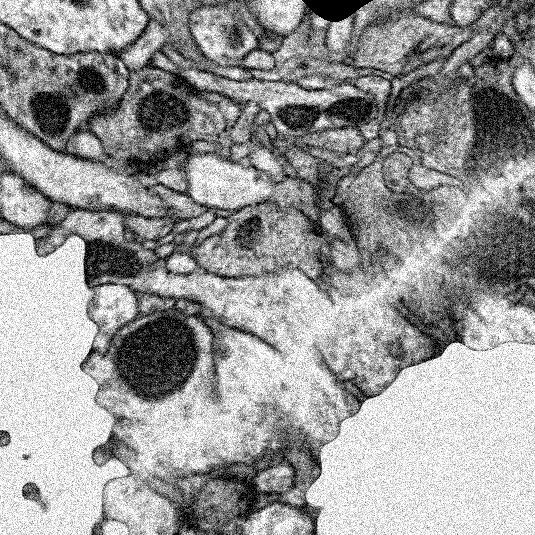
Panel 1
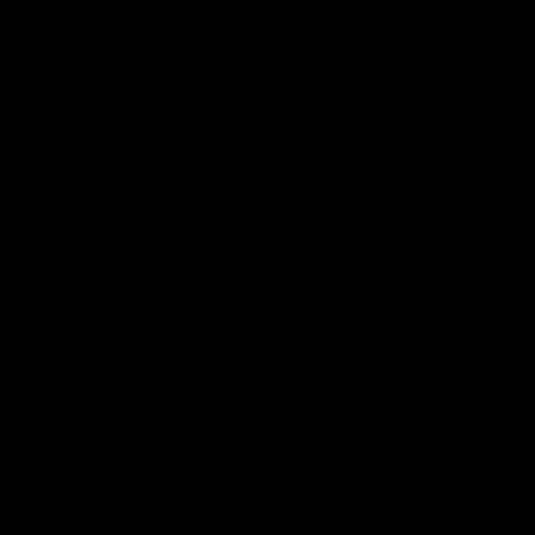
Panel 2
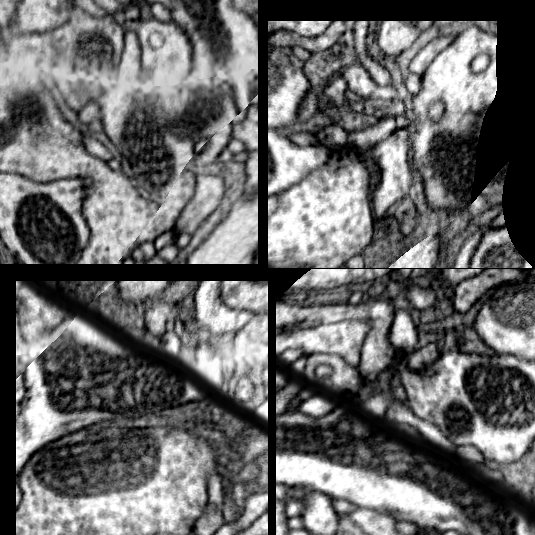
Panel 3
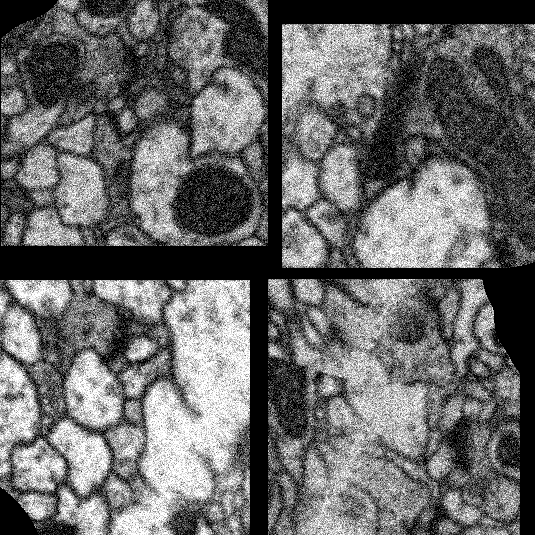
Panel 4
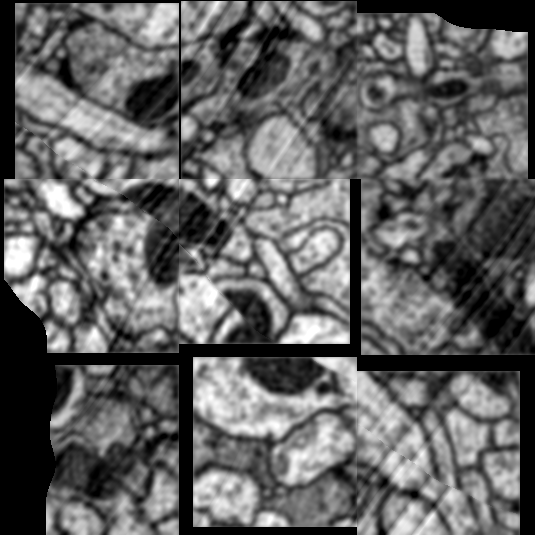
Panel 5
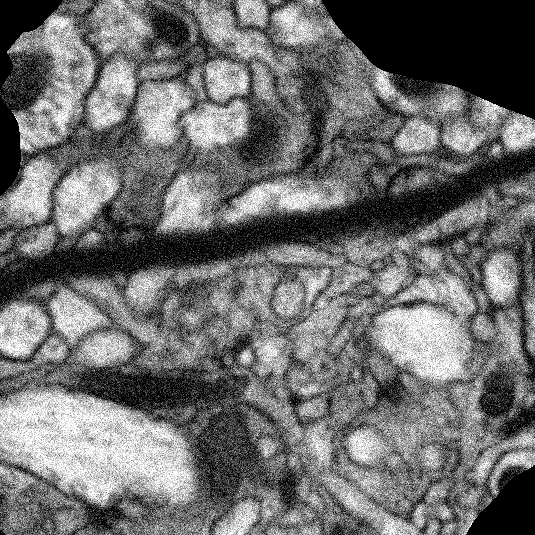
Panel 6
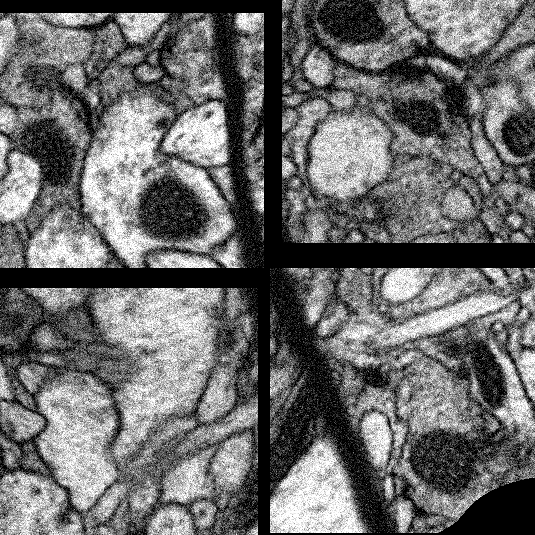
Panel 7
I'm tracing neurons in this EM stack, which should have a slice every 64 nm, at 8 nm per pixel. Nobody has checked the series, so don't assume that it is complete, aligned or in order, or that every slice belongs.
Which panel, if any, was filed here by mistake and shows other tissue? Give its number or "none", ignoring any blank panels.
3

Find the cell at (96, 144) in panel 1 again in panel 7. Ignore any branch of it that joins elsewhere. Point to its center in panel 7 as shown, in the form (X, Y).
(317, 65)

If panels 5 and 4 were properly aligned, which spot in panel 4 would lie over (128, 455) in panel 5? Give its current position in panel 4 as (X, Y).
(87, 96)

